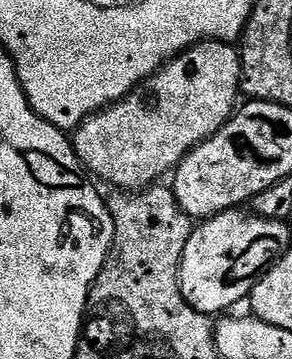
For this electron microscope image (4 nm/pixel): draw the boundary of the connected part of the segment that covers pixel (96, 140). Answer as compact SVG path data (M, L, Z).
M203 40L187 48L132 89L129 96L83 120L70 136L80 163L93 177L101 176L113 184L113 189L151 188L176 169L186 153L222 130L242 96L241 71L240 53L231 43Z

